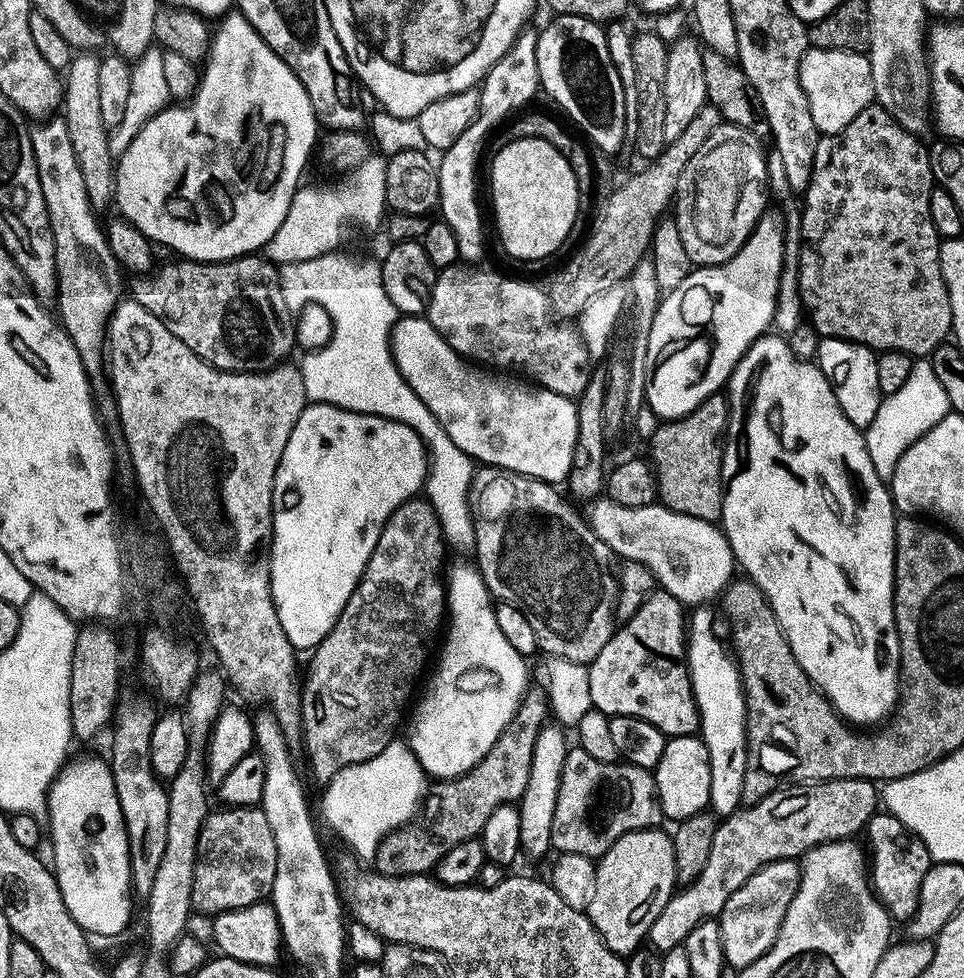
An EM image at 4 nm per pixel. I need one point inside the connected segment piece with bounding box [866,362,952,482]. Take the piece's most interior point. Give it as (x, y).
(904, 418)

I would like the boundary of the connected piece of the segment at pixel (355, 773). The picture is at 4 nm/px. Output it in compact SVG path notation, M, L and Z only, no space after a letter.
M393 742L386 746L386 750L382 750L382 754L378 754L378 758L365 764L350 766L331 780L327 785L328 793L324 796L324 820L352 847L353 857L364 862L375 861L384 839L417 819L416 811L428 792L428 784L430 785L430 777L425 774L424 767L412 753L411 747L404 742Z

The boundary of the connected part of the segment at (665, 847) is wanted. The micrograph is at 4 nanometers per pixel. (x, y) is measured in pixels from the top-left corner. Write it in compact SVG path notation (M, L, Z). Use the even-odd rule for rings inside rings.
M657 830L626 834L605 856L599 857L594 896L586 915L614 954L627 958L641 951L640 943L651 937L658 914L677 895L674 842L666 833Z

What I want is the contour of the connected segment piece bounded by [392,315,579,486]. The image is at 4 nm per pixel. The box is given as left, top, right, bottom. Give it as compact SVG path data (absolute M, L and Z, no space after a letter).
M423 315L397 319L396 329L392 331L392 357L396 359L398 370L402 378L406 378L410 390L414 390L414 394L426 402L458 450L481 465L505 468L507 472L517 472L529 476L531 480L541 480L544 484L560 486L567 481L575 466L579 442L577 401L568 400L531 383L473 366L445 342L442 334L438 334L438 330L434 330L432 323Z

